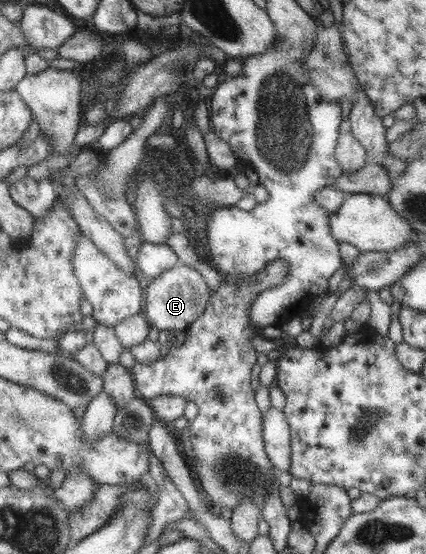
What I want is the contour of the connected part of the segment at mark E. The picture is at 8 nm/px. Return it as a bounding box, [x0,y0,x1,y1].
[142,262,211,331]

